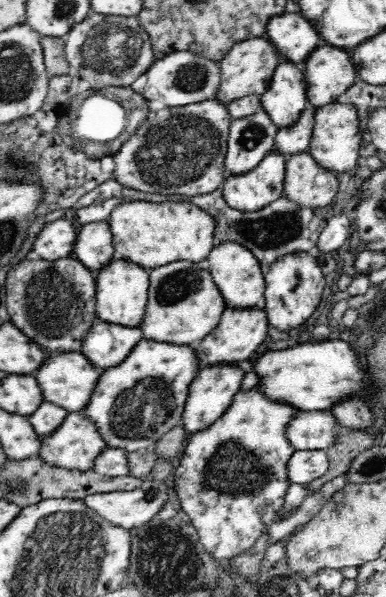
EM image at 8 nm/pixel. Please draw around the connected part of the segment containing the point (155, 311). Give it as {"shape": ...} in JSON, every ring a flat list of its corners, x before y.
{"shape":[[177,261,149,270,149,300,143,338,173,344,196,344,217,327,227,301,209,272,208,262]]}

